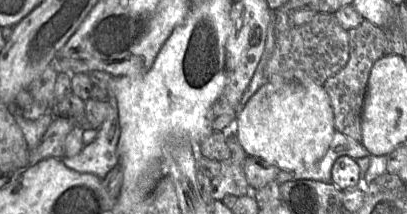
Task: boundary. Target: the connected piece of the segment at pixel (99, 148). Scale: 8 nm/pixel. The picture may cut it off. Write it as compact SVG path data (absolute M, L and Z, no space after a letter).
M115 96L108 99L110 112L98 129L93 142L83 147L74 157L63 157L62 161L68 168L79 172L93 174L103 179L119 164L117 153L120 138L120 123Z

